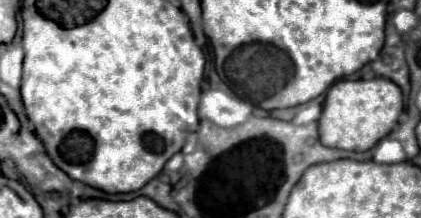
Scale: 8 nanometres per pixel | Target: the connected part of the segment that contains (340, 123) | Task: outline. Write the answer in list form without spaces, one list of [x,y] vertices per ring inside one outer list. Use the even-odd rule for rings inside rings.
[[[376,77],[370,81],[336,81],[328,89],[322,117],[318,121],[320,141],[326,147],[336,147],[344,151],[368,151],[394,129],[402,109],[402,91],[390,79]]]

